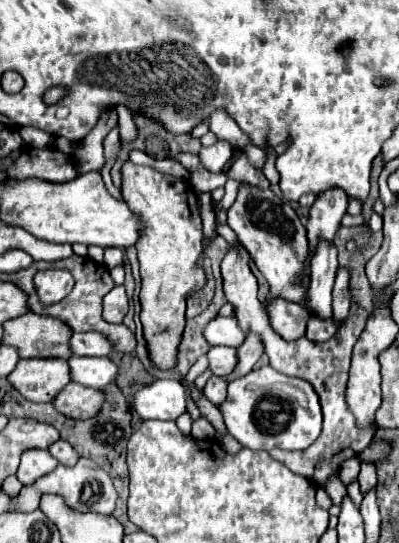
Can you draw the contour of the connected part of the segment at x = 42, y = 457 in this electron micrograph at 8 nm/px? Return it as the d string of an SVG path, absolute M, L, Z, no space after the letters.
M41 448L25 450L21 454L21 464L19 464L19 470L17 470L17 478L21 480L21 484L33 484L43 474L49 474L51 470L55 470L57 464L59 462L55 462L55 458L51 456L49 450L41 450Z

